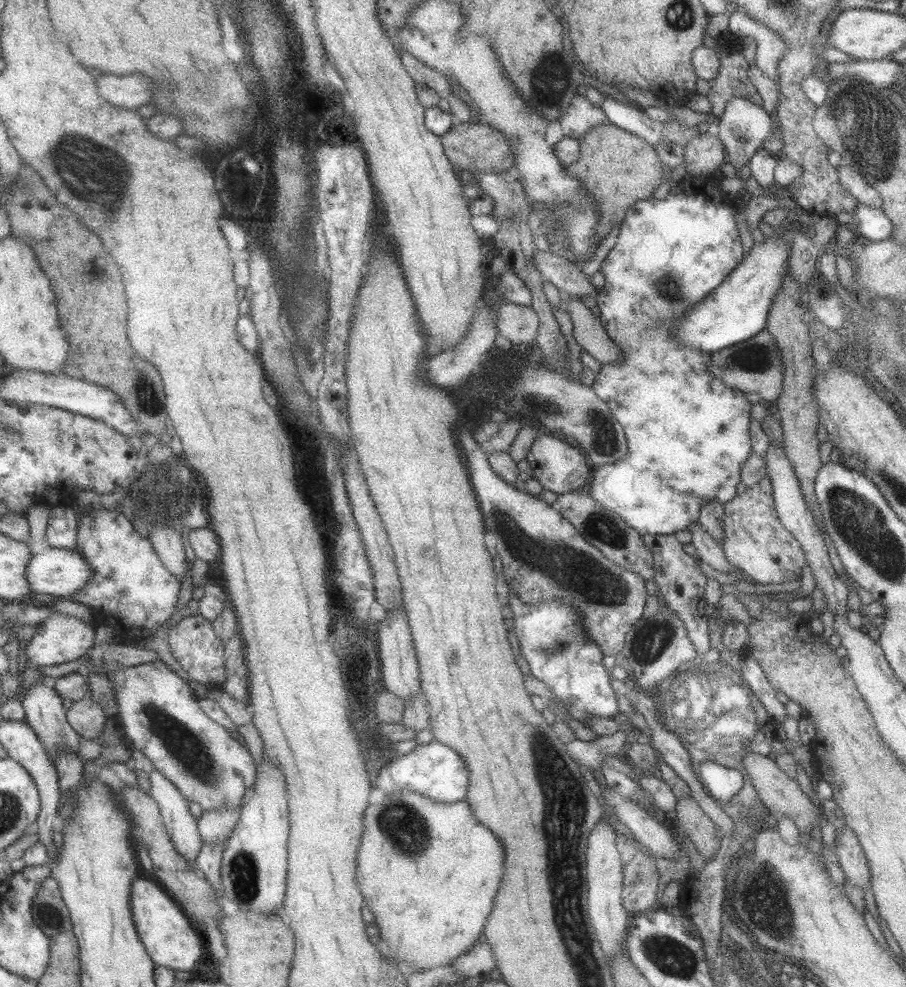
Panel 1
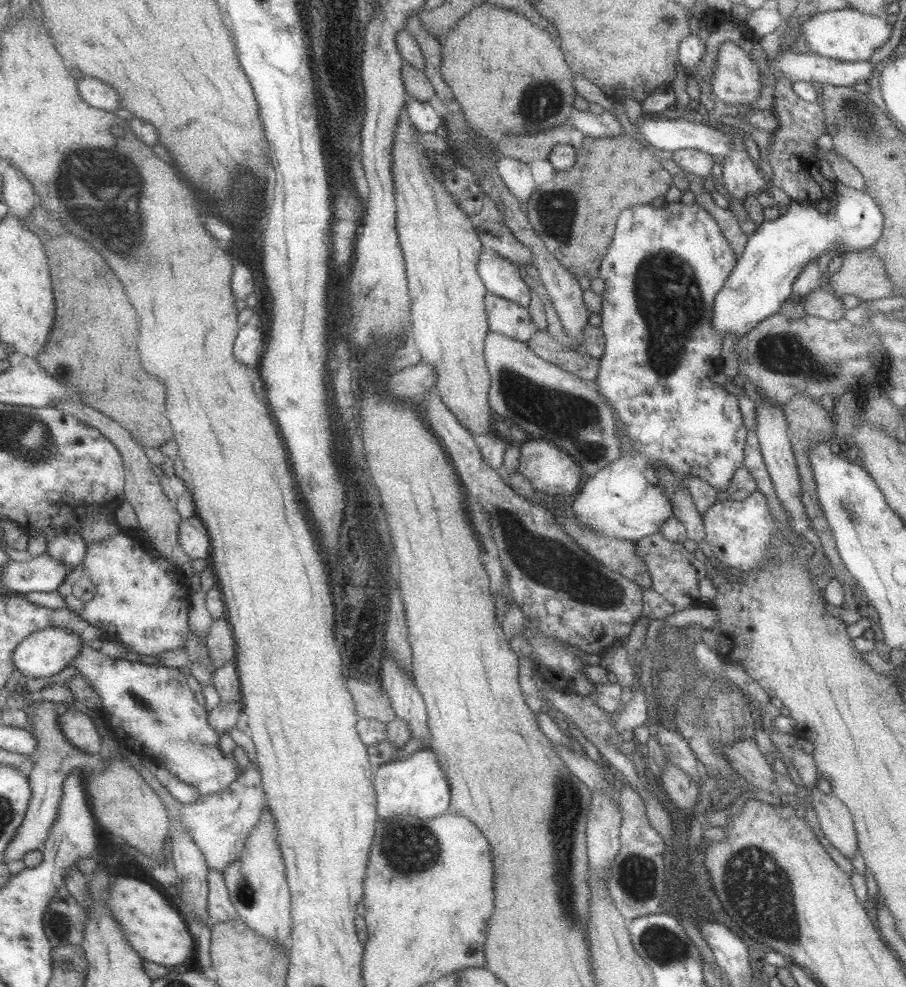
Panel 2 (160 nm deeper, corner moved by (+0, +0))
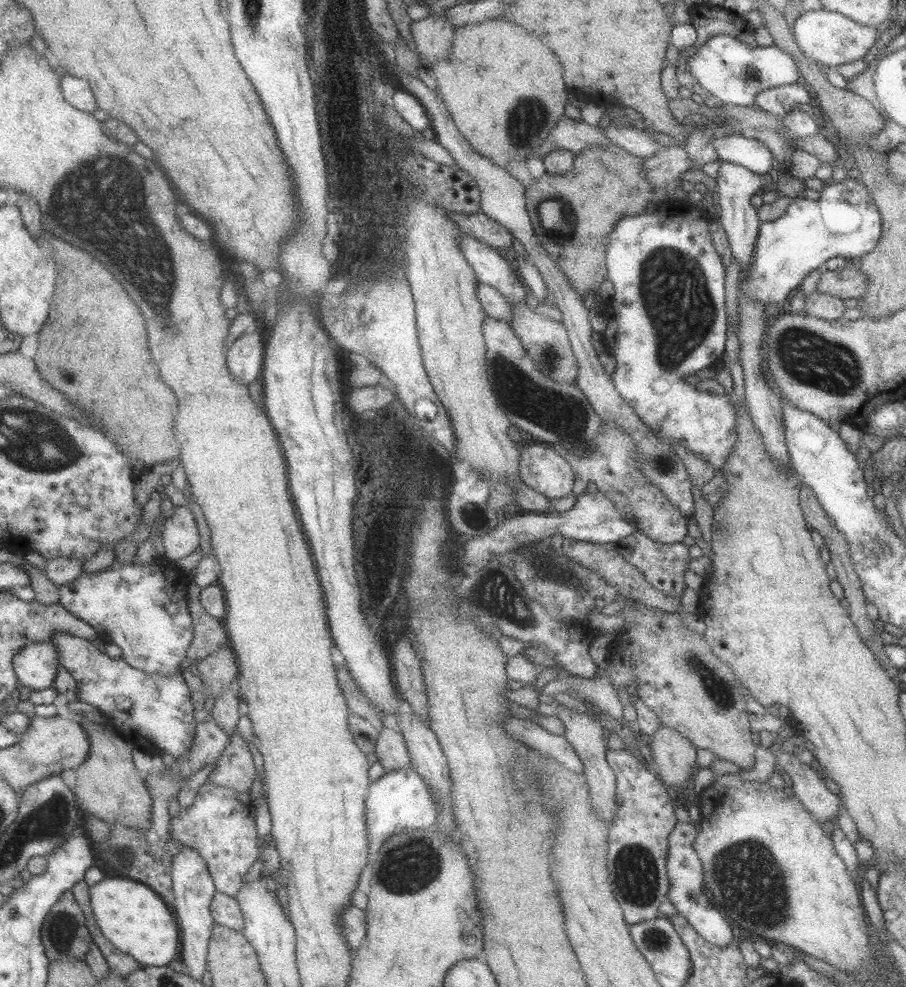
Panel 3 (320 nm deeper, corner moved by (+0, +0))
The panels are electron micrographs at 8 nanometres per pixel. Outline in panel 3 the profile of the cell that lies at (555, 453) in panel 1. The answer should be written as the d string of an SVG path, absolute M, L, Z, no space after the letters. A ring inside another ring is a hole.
M536 443L522 449L518 471L522 482L545 498L559 498L572 492L574 474L570 464L547 444Z

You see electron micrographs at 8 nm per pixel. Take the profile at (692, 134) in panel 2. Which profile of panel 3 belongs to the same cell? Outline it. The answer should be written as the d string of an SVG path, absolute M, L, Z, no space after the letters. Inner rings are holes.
M752 135L713 136L711 146L721 164L738 165L759 176L776 165L771 152Z

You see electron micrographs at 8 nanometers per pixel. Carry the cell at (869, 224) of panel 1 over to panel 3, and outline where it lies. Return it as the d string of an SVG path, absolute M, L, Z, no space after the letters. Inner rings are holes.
M858 178L844 179L839 182L826 182L816 200L802 197L791 198L785 213L773 221L760 222L754 255L747 273L739 278L738 292L750 299L757 299L764 308L767 304L775 304L781 312L781 304L794 288L799 288L807 274L815 269L823 268L829 258L845 257L848 261L857 261L871 252L881 234L881 216L875 207L870 194Z

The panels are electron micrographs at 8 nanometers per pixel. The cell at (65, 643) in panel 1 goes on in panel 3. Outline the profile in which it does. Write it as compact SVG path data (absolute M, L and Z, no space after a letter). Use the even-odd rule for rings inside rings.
M55 642L30 643L14 660L19 685L33 691L54 687L62 667Z

